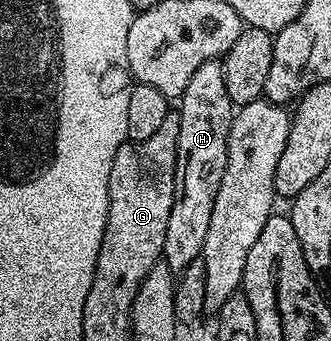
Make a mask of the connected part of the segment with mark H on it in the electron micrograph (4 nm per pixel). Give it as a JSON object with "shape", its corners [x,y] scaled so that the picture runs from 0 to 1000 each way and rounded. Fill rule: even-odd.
{"shape":[[[622,176],[634,182],[601,179],[589,191],[580,223],[568,235],[568,258],[556,258],[544,290],[544,320],[535,326],[544,340],[544,411],[532,422],[532,504],[526,507],[526,584],[520,587],[520,622],[508,633],[508,680],[495,680],[495,727],[489,730],[489,757],[526,798],[547,798],[580,774],[580,762],[610,754],[616,704],[628,695],[628,657],[640,648],[640,598],[653,598],[653,563],[665,563],[665,528],[677,528],[677,493],[689,481],[689,387],[701,375],[701,352],[713,331],[707,296],[689,282],[689,258],[677,258],[677,211],[671,185],[659,176]]]}

